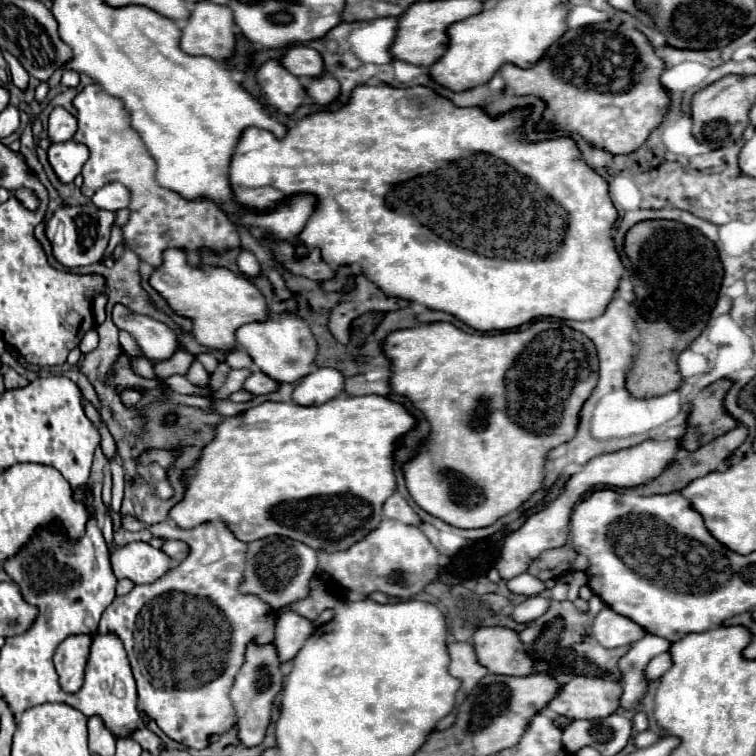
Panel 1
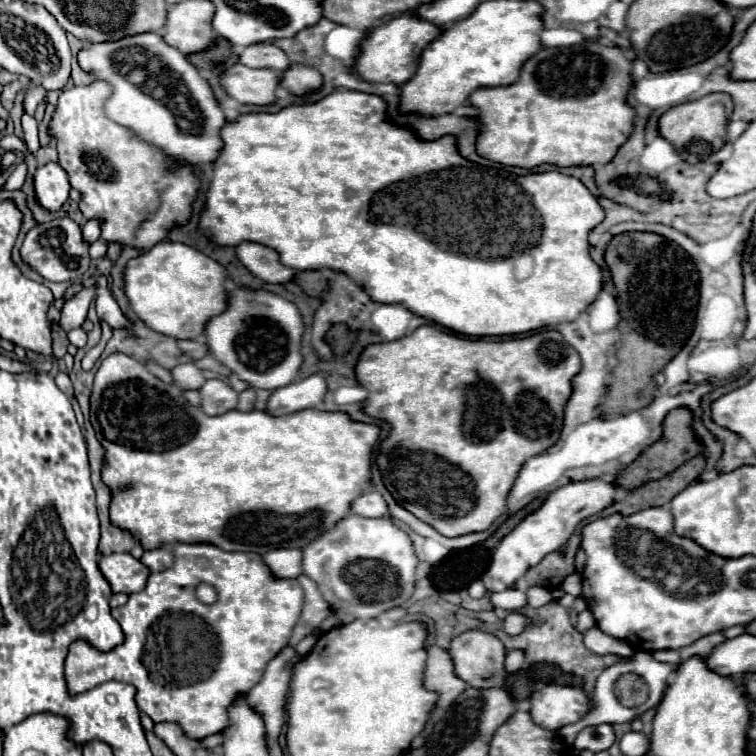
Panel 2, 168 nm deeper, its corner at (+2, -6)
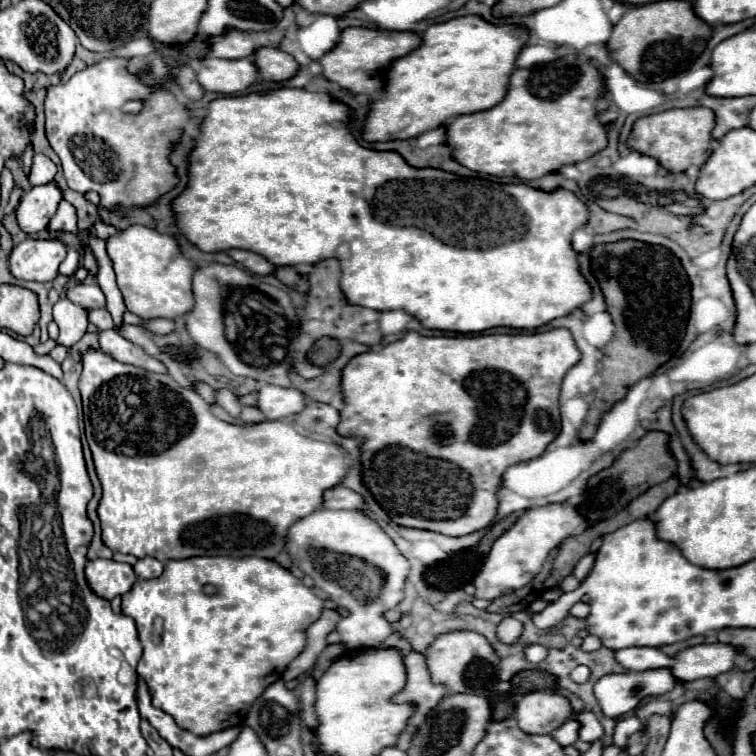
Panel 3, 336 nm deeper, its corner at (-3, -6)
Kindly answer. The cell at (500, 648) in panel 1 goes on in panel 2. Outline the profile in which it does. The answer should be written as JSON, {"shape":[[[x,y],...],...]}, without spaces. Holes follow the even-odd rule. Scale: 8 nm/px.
{"shape":[[[467,630],[451,640],[451,646],[447,648],[447,652],[453,660],[455,676],[459,676],[471,688],[503,686],[503,682],[505,682],[505,666],[503,666],[505,648],[497,636],[481,632],[481,630]]]}

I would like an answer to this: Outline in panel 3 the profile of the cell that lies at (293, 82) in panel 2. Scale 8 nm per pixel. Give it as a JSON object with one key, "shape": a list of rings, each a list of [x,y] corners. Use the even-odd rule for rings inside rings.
{"shape":[[[258,48],[254,58],[260,68],[260,76],[270,82],[286,82],[300,70],[300,64],[290,54],[276,48]]]}

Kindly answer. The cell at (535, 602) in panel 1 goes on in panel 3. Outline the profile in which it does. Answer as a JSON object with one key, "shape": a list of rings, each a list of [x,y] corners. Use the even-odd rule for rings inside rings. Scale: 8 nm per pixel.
{"shape":[[[506,616],[500,624],[498,624],[498,638],[504,642],[504,644],[512,644],[520,638],[522,634],[522,622],[516,620],[514,616]]]}

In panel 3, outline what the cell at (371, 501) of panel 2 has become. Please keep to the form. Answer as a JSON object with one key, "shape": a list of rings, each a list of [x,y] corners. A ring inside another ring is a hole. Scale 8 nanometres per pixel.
{"shape":[[[340,486],[340,488],[334,488],[332,492],[326,492],[326,494],[324,494],[324,504],[322,504],[322,508],[332,508],[332,510],[334,510],[334,508],[364,510],[364,508],[366,508],[366,502],[364,502],[364,498],[362,498],[358,492]]]}

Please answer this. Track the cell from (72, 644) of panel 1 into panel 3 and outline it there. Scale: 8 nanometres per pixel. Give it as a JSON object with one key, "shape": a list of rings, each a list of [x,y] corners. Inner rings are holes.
{"shape":[[[196,556],[196,558],[188,558],[188,560],[168,560],[162,576],[152,578],[152,580],[138,580],[134,584],[134,588],[122,596],[122,614],[134,618],[134,622],[138,626],[140,642],[144,646],[144,654],[138,662],[138,676],[142,682],[148,684],[148,690],[152,696],[152,706],[170,714],[180,728],[184,728],[196,736],[208,736],[212,732],[240,726],[244,722],[248,708],[260,696],[260,692],[264,692],[264,688],[268,688],[268,684],[272,684],[272,680],[282,678],[284,668],[290,664],[290,660],[294,660],[300,654],[300,648],[304,648],[306,628],[308,628],[308,624],[312,624],[312,620],[316,620],[316,616],[320,616],[322,608],[324,608],[324,602],[310,588],[306,588],[300,578],[292,576],[286,568],[282,568],[274,560],[258,558],[258,556],[244,556],[244,558]],[[204,584],[214,584],[218,592],[214,596],[206,596],[202,592]]]}

